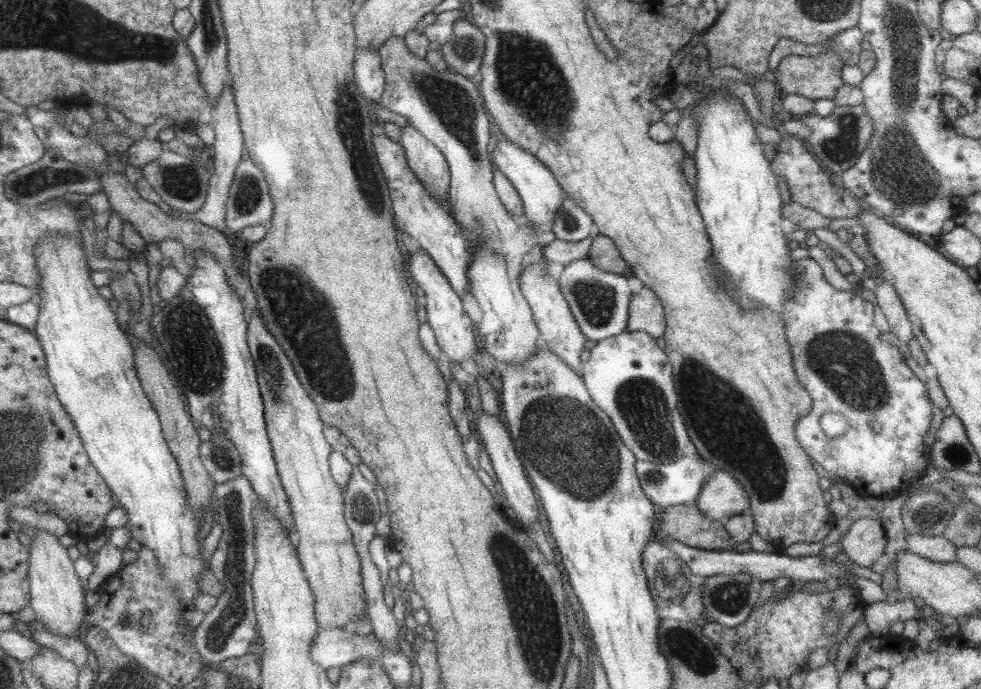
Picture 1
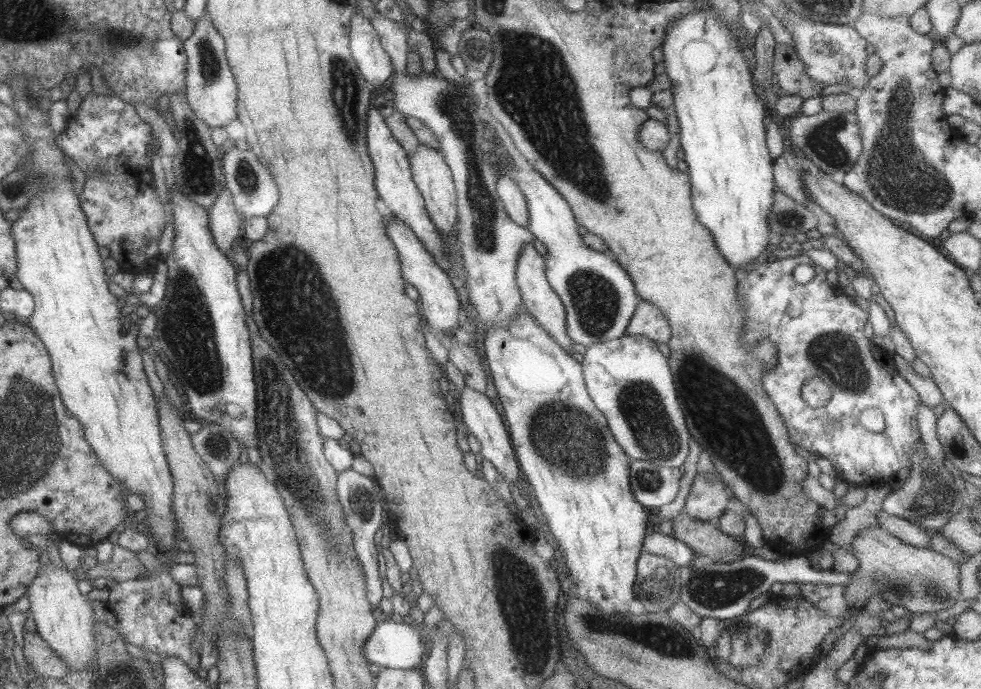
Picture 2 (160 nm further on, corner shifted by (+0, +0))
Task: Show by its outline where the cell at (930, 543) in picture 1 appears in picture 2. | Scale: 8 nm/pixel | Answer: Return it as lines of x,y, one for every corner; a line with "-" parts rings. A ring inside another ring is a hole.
879,509
879,512
875,514
875,519
877,519
881,529
902,540
905,544
910,544
914,547
928,547
929,533
911,524
911,522
886,514
882,509

